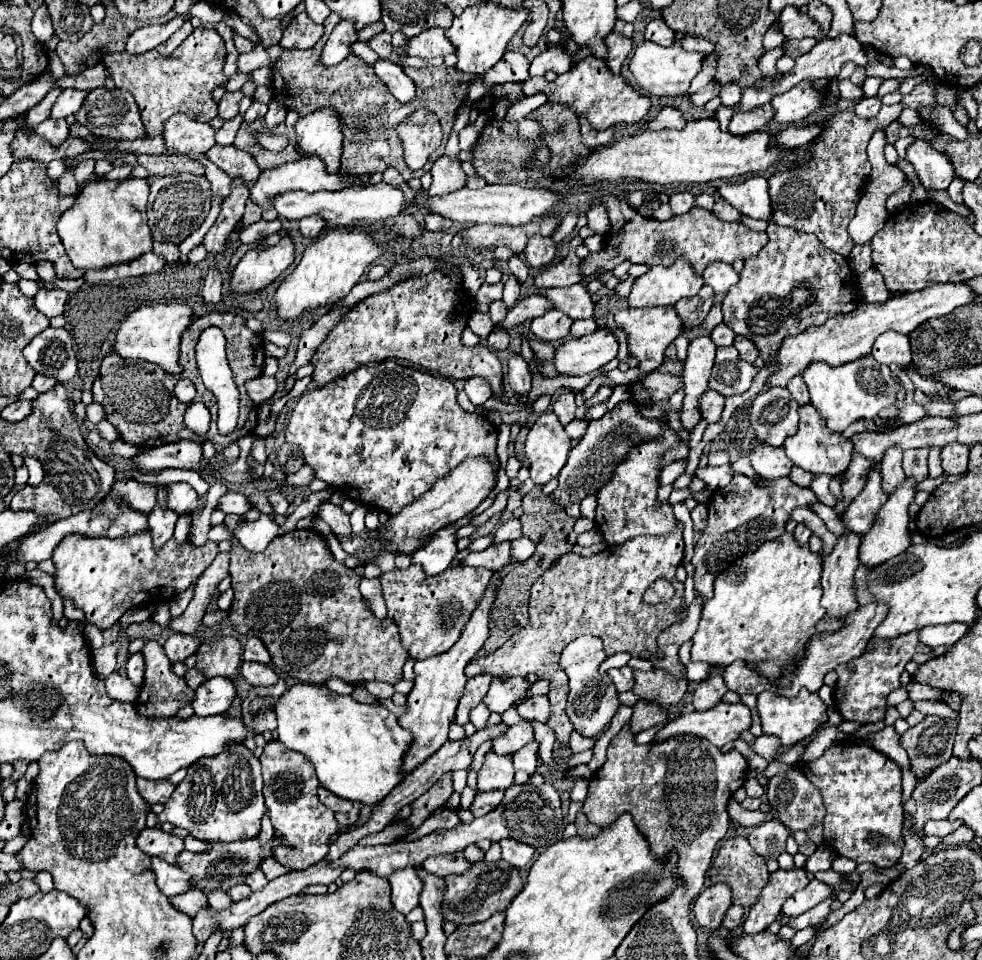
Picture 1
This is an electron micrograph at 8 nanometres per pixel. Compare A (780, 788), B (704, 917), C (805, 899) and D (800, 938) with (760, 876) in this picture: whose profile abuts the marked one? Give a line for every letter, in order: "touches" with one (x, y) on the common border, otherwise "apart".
A: apart
B: touches (728, 885)
C: apart
D: apart

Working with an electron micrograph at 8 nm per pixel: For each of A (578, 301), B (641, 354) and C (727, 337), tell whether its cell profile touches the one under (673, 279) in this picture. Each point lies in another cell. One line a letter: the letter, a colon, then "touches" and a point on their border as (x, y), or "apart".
A: apart
B: touches (651, 307)
C: apart

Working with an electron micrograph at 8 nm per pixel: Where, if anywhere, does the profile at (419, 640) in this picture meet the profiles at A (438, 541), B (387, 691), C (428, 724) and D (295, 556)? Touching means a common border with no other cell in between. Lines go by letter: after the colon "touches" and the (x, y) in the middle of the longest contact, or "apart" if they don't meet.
A: touches (424, 570)
B: apart
C: touches (464, 624)
D: touches (399, 635)

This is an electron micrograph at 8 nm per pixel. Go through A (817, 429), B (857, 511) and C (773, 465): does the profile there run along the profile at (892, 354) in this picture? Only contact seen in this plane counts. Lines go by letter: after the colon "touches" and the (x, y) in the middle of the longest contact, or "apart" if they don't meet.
A: apart
B: apart
C: apart

